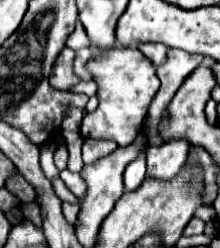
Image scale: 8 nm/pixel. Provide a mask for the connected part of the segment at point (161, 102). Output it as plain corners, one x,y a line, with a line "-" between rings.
169,49
167,61
157,67
157,75
161,79
161,87
151,101
149,113
147,113
147,135
149,143
163,143
157,135
157,125
161,121
161,115
165,115
167,103
173,99
175,91
181,87
181,83
191,75
191,71
203,61
203,55
185,53
179,49

